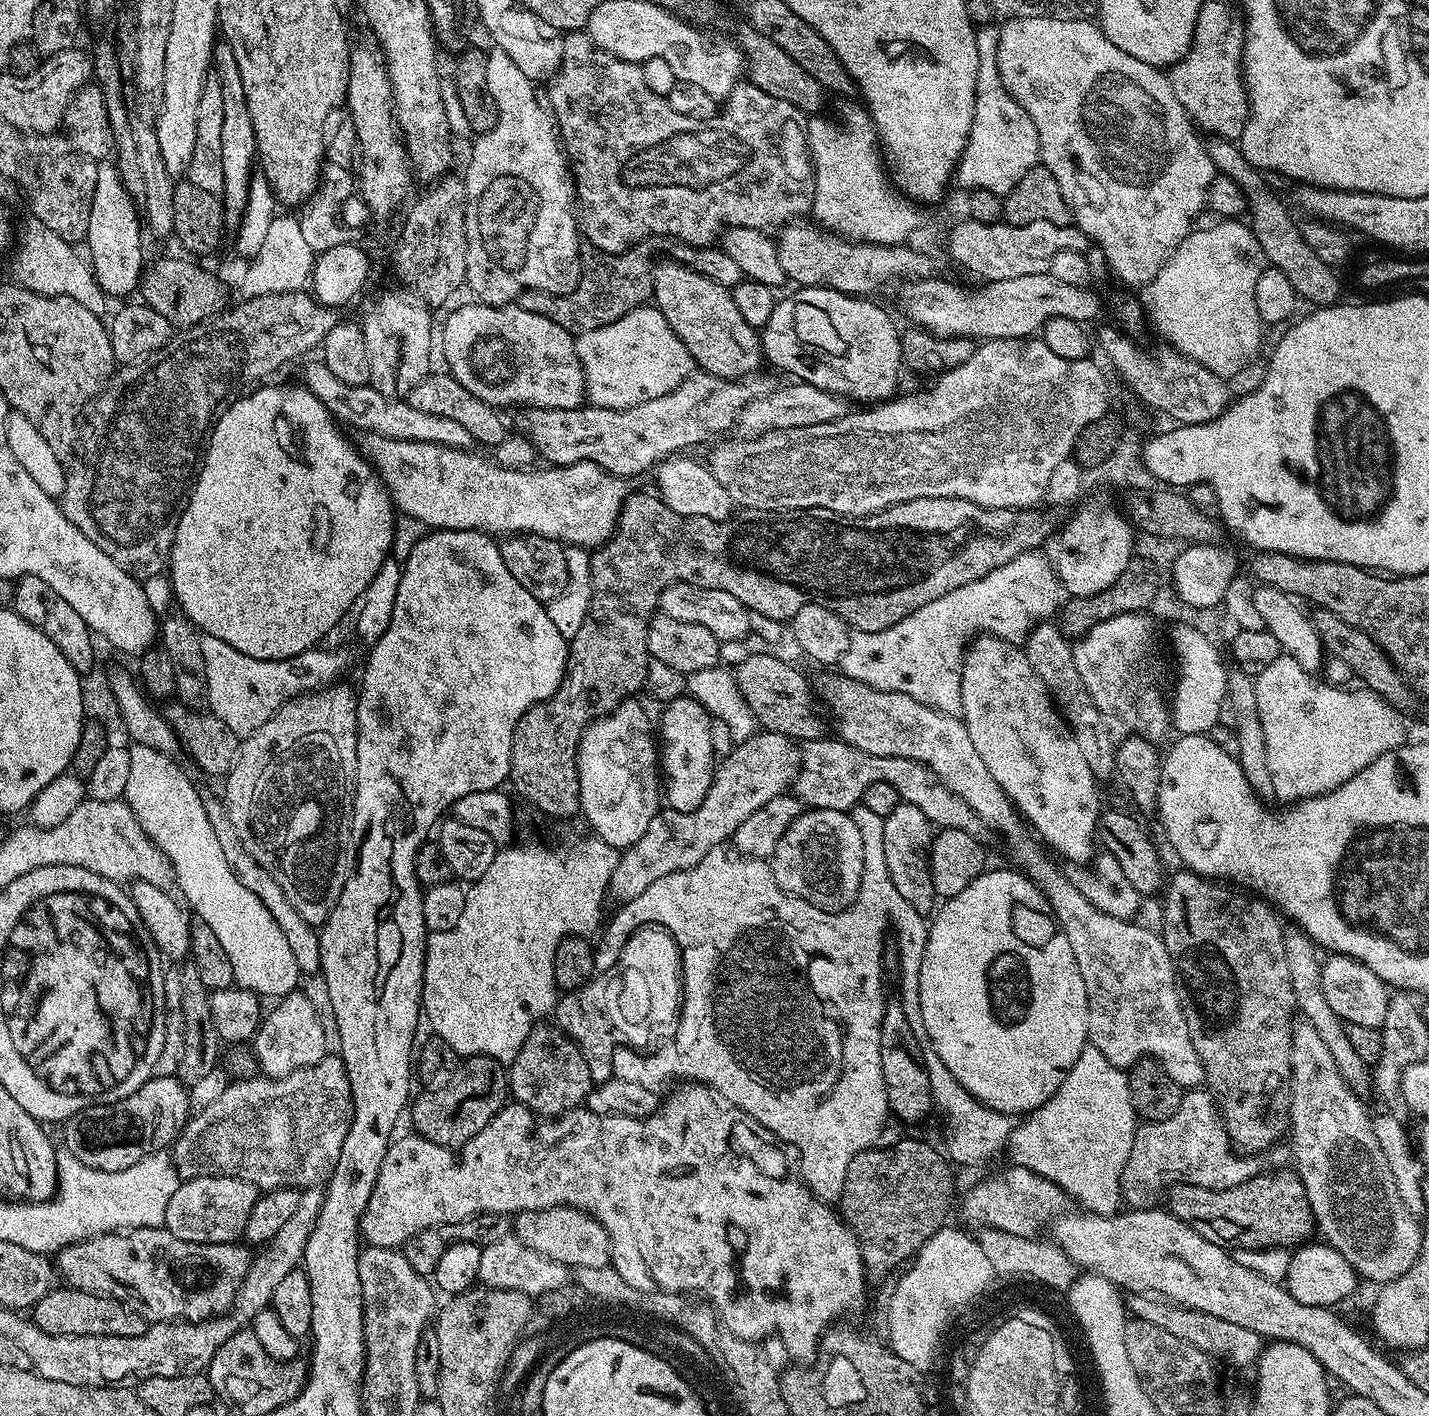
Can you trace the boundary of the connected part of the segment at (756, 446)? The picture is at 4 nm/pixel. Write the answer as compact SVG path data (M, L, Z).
M1025 338L1023 340L986 340L977 347L976 353L972 355L966 362L962 362L962 366L950 368L947 372L939 377L940 380L933 386L929 392L914 392L910 396L901 395L899 398L893 398L887 402L877 403L869 412L849 411L847 416L838 418L834 422L822 422L818 426L806 426L805 428L791 428L790 430L778 430L777 432L764 432L761 436L751 438L739 438L740 440L728 440L725 444L720 444L712 452L712 460L710 459L710 467L714 478L718 478L718 482L722 482L722 486L726 486L726 494L730 494L733 505L744 508L752 508L756 512L779 512L789 508L825 508L839 516L868 516L871 512L881 512L883 508L889 508L891 504L901 504L907 500L914 498L954 498L955 500L965 500L966 502L974 502L983 508L1031 508L1039 505L1044 500L1046 494L1046 482L1050 482L1050 473L1058 466L1058 462L1069 459L1072 456L1072 447L1076 444L1078 434L1086 426L1090 426L1090 422L1094 422L1098 418L1102 418L1109 411L1108 408L1108 384L1104 381L1104 376L1100 373L1100 368L1094 362L1095 359L1087 360L1067 360L1066 358L1058 358L1058 354L1054 354L1054 350L1050 350L1050 346L1046 346L1043 339L1040 338Z

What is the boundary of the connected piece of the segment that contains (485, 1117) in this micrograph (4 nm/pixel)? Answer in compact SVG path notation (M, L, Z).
M470 1056L463 1064L464 1068L457 1067L451 1073L453 1076L449 1084L433 1092L422 1093L410 1104L415 1135L424 1136L438 1146L453 1150L463 1148L470 1138L474 1138L474 1134L482 1131L500 1113L510 1096L505 1065L489 1056Z

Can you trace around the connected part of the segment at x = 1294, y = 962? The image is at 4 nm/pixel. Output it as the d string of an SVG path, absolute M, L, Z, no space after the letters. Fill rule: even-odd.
M1288 926L1284 930L1284 945L1290 966L1290 986L1294 990L1295 1007L1300 1008L1299 1015L1311 1022L1314 1030L1318 1030L1318 1035L1322 1037L1322 1042L1326 1042L1330 1054L1334 1054L1334 1062L1338 1062L1338 1070L1344 1081L1352 1087L1352 1091L1364 1094L1364 1091L1369 1091L1370 1088L1370 1065L1359 1056L1358 1050L1351 1045L1344 1021L1340 1020L1338 1014L1334 1014L1334 1010L1330 1010L1329 1004L1326 1003L1326 994L1322 994L1321 961L1316 960L1317 949L1314 947L1312 939L1301 928Z

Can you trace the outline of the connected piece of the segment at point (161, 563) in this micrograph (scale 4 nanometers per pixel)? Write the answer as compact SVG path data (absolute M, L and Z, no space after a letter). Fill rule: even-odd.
M304 290L272 293L269 296L245 299L241 303L237 308L229 307L213 316L211 320L205 320L204 323L196 324L193 328L183 329L179 334L173 335L172 339L157 352L150 352L135 362L128 362L132 364L126 365L125 368L117 367L112 379L108 381L108 387L95 400L91 401L86 415L83 417L78 440L81 445L84 443L84 461L73 472L71 469L67 473L68 481L62 497L64 513L70 522L74 522L74 526L78 526L82 530L82 534L86 534L86 538L93 540L107 556L114 558L114 562L118 562L118 566L122 566L122 570L126 570L141 582L148 582L151 576L158 575L160 571L163 573L168 567L168 555L172 553L172 543L176 537L178 522L184 513L190 489L196 483L197 474L200 473L200 465L208 450L208 437L212 435L212 428L218 422L218 418L222 418L222 414L226 414L228 405L233 400L241 394L247 393L253 386L267 381L271 377L268 375L278 371L287 360L292 360L295 356L310 351L311 348L319 349L324 343L326 334L330 334L330 330L338 323L335 307L319 304Z

